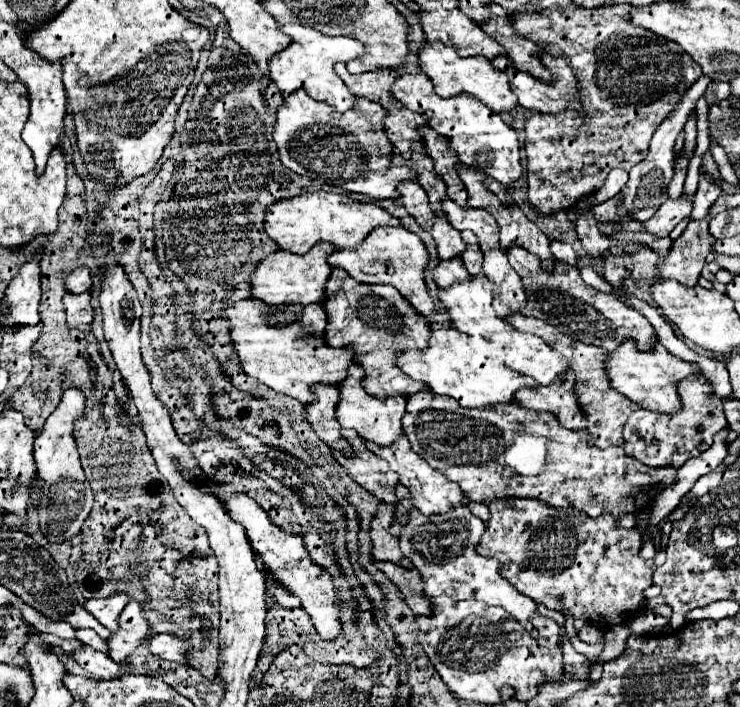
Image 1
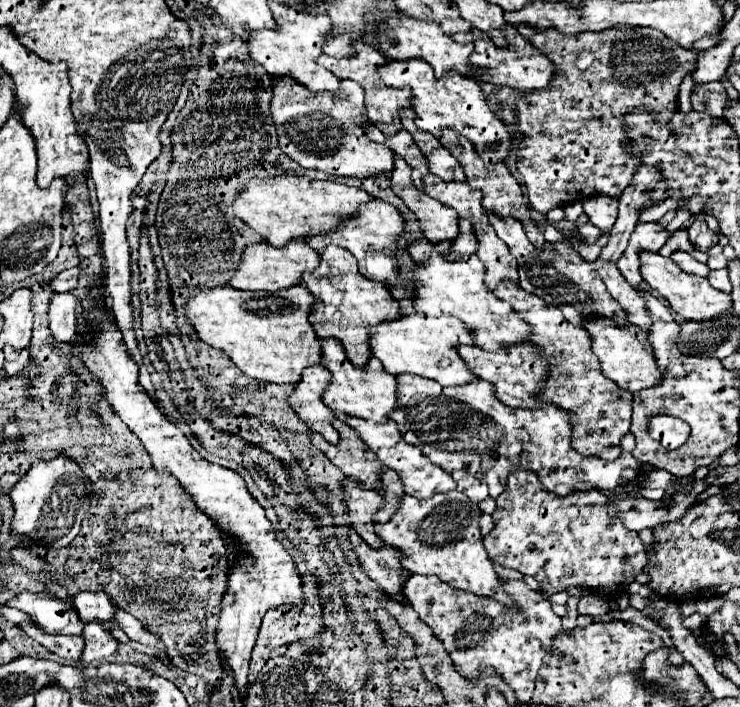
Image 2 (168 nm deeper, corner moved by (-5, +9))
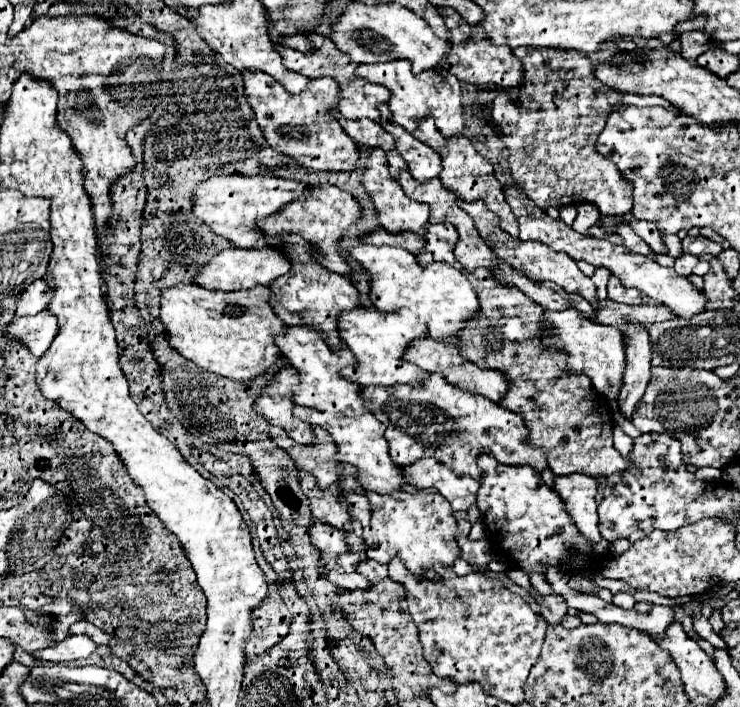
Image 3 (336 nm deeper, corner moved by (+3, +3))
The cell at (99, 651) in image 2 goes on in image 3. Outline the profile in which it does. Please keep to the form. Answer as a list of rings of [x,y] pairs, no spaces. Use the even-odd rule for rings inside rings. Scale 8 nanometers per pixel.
[[[68,636],[64,638],[62,642],[56,642],[56,646],[50,646],[50,648],[44,648],[44,650],[38,650],[34,654],[36,660],[42,660],[42,662],[54,662],[54,664],[66,664],[66,662],[74,662],[74,660],[80,660],[80,658],[88,658],[92,652],[94,652],[96,644],[88,638],[88,636]]]

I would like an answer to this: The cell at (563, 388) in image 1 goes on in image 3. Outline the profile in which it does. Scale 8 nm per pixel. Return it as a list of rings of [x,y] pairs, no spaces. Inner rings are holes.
[[[416,338],[408,344],[402,358],[406,362],[412,362],[412,364],[420,366],[426,372],[440,372],[446,378],[446,382],[450,382],[454,386],[460,386],[460,388],[466,388],[470,392],[478,392],[478,394],[490,398],[496,404],[498,404],[498,398],[502,398],[502,394],[506,394],[506,378],[502,378],[502,374],[498,374],[498,370],[480,370],[472,362],[466,362],[458,354],[456,346],[450,346],[450,344],[432,340],[432,338]]]

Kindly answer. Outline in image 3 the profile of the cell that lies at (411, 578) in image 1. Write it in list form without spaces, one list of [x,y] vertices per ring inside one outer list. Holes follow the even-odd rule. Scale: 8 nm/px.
[[[318,520],[312,522],[308,532],[312,546],[316,546],[320,552],[320,560],[318,560],[320,576],[328,578],[342,590],[366,588],[366,578],[356,572],[356,562],[364,558],[364,550],[346,554],[348,532],[326,526]]]

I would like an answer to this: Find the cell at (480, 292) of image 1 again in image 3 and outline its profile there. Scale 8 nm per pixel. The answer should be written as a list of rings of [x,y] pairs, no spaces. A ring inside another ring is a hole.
[[[360,242],[350,254],[366,270],[372,304],[378,310],[412,310],[426,324],[426,332],[434,340],[452,344],[456,332],[466,326],[466,318],[478,310],[474,288],[466,280],[464,272],[456,266],[446,262],[432,262],[426,268],[418,266],[414,254],[398,246],[368,246]]]

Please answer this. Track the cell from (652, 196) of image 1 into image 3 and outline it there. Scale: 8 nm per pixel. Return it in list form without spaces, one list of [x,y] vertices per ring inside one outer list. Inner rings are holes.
[[[596,270],[594,276],[592,276],[592,280],[594,280],[596,288],[598,288],[596,294],[598,294],[600,300],[606,298],[606,284],[608,284],[608,278],[610,278],[610,274],[606,274],[606,270]]]

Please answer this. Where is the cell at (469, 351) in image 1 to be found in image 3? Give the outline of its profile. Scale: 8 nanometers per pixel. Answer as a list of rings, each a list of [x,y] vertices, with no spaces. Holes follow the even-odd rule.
[[[354,308],[338,314],[338,332],[344,344],[352,350],[356,366],[340,370],[342,378],[360,386],[394,386],[394,384],[418,384],[428,372],[402,360],[402,350],[414,338],[428,336],[426,324],[408,308],[400,310],[376,310],[375,308]]]

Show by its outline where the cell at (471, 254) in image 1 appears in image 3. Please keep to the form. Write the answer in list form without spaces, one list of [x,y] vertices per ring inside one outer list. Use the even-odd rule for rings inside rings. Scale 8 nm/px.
[[[430,224],[424,234],[426,246],[418,250],[414,256],[418,258],[420,266],[426,266],[430,262],[448,262],[454,264],[454,244],[458,240],[458,232],[454,226],[446,224]]]

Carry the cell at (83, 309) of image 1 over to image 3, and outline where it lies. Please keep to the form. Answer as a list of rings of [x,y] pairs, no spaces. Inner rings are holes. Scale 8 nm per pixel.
[[[44,310],[36,316],[14,318],[6,324],[4,334],[8,340],[22,342],[36,358],[40,358],[50,348],[50,340],[54,340],[56,318]]]

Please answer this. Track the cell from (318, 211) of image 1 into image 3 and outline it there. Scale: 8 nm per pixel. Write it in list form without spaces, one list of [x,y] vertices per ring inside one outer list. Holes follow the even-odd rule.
[[[230,174],[230,176],[210,176],[208,180],[200,182],[194,190],[191,206],[195,213],[212,232],[226,238],[236,248],[254,248],[260,246],[258,234],[254,234],[254,226],[258,220],[274,214],[286,202],[300,198],[306,192],[306,184],[298,180],[274,178],[274,176],[244,176],[244,174]]]

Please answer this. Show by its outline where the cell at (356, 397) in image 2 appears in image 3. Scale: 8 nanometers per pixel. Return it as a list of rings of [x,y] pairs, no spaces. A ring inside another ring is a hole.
[[[292,326],[286,330],[286,334],[276,336],[274,344],[278,346],[280,354],[290,362],[290,366],[294,366],[300,374],[300,382],[292,394],[292,400],[296,404],[314,410],[328,410],[330,406],[334,406],[342,414],[354,414],[354,410],[370,410],[370,406],[366,406],[358,394],[360,386],[354,386],[352,382],[346,382],[346,378],[340,376],[342,366],[354,364],[354,356],[346,346],[340,352],[332,352],[326,346],[322,330],[310,326]]]

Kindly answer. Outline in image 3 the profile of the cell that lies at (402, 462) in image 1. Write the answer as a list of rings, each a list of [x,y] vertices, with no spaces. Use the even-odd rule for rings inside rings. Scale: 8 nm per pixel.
[[[294,406],[292,414],[308,424],[318,424],[328,430],[328,434],[334,438],[334,442],[338,446],[338,452],[336,452],[338,462],[346,462],[346,464],[352,464],[358,468],[356,480],[360,482],[360,486],[364,490],[378,492],[378,494],[392,494],[394,490],[400,490],[404,484],[408,484],[402,474],[402,468],[396,468],[388,454],[386,438],[382,436],[384,434],[382,422],[378,422],[370,412],[348,418],[340,412],[332,414],[332,412],[320,412],[314,408],[306,408],[306,406]]]

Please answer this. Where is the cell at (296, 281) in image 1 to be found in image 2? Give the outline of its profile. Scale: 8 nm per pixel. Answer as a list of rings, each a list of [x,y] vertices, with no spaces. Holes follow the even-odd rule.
[[[304,238],[290,240],[290,244],[286,244],[282,248],[274,248],[268,242],[252,244],[246,248],[238,270],[230,280],[230,286],[238,288],[238,290],[252,290],[252,292],[256,292],[256,290],[266,290],[266,292],[286,290],[286,288],[300,284],[302,276],[306,272],[312,272],[314,268],[318,268],[320,260],[322,260],[320,254],[316,250],[312,250]]]

